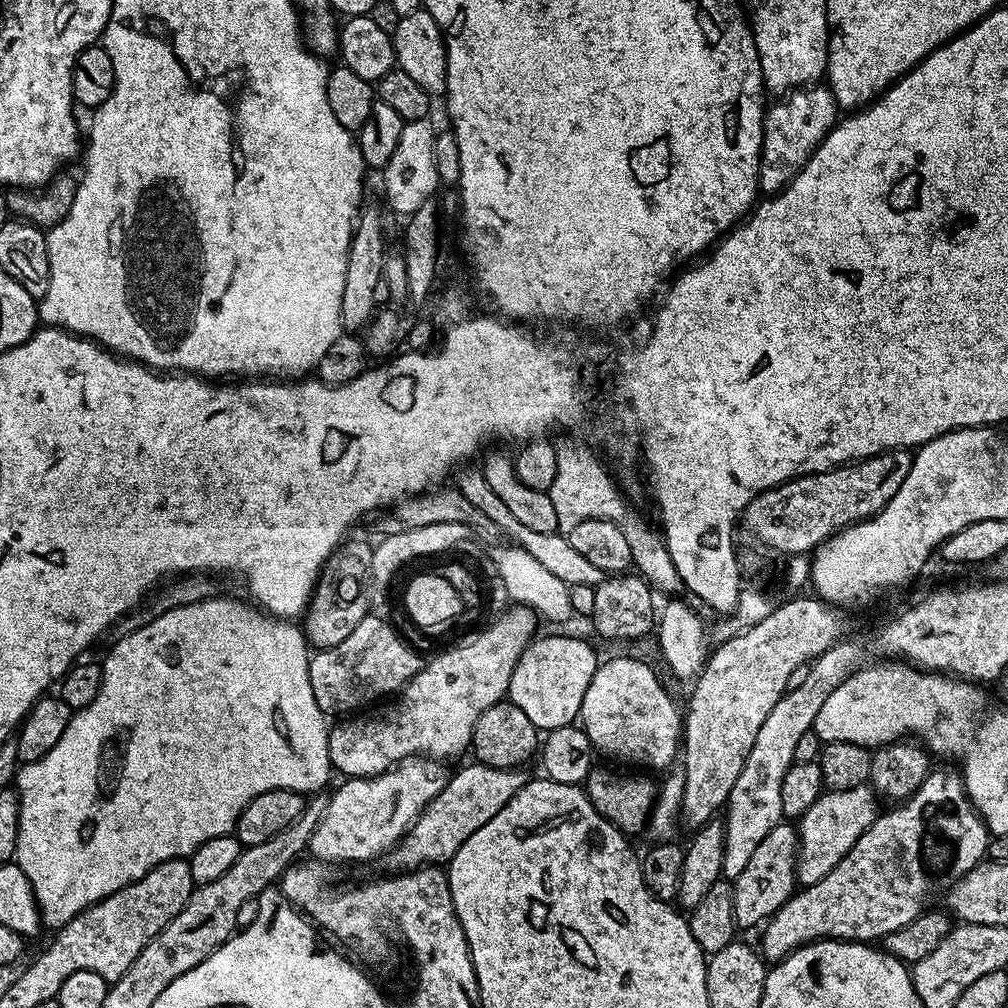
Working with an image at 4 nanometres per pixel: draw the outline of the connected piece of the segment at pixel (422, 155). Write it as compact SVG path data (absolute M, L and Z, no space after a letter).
M431 119L405 122L402 135L398 138L398 147L394 149L390 162L382 169L384 196L400 218L412 216L424 202L437 195L440 168L436 165L436 128L432 123Z

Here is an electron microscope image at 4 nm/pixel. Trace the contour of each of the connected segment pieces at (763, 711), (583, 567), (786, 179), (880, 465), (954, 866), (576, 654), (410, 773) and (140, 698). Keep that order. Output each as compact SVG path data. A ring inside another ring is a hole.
M800 596L785 604L777 603L770 618L762 618L762 622L758 622L753 628L729 635L728 641L717 652L715 649L709 655L703 672L691 685L693 688L692 697L688 700L688 712L686 708L682 716L684 801L680 803L683 823L688 823L689 829L702 827L727 805L730 790L734 790L734 782L738 782L738 774L742 774L746 758L750 758L754 738L758 738L758 730L762 730L762 722L766 722L770 710L774 710L774 706L789 689L790 674L794 674L798 666L811 664L816 657L830 650L830 646L849 635L849 613L845 609L809 596Z
M472 466L461 467L455 473L455 487L460 489L460 493L477 510L482 510L482 514L486 514L486 518L490 518L490 522L494 522L494 526L501 533L505 532L512 539L509 541L515 547L526 550L526 554L531 554L545 570L550 570L550 574L554 574L554 578L559 578L569 588L574 586L595 588L596 585L603 583L606 574L602 570L598 570L598 566L594 566L583 554L578 554L578 550L574 550L574 546L570 546L567 535L561 535L558 531L550 534L538 534L538 530L530 530L530 526L522 526L522 522L518 522L518 518L514 518L514 514L510 514L510 506L506 506L506 502L502 502L502 498L498 498L498 494L494 494L494 490L490 490L483 471L479 467L468 467Z
M827 86L794 88L777 100L780 100L777 104L767 105L762 126L758 182L759 191L764 194L783 192L785 186L804 169L808 159L815 154L816 147L838 123L838 105L831 88Z
M896 448L892 452L884 452L881 456L871 456L868 460L858 460L842 468L831 468L828 472L817 472L815 476L800 476L796 480L787 480L777 488L759 492L742 513L742 528L749 532L760 544L769 544L784 558L811 554L830 537L848 528L854 522L870 520L877 516L890 502L890 498L899 496L902 482L906 482L906 474L910 474L910 466L914 463L911 451Z
M940 768L929 771L926 779L922 782L922 786L914 795L909 796L907 800L897 803L888 813L877 815L872 821L872 825L862 834L862 838L858 838L858 842L854 842L854 846L850 850L850 854L846 854L846 858L842 858L842 862L838 862L838 866L834 866L834 870L830 870L830 874L826 874L826 878L822 878L818 882L801 887L793 892L792 896L780 907L778 911L763 925L764 937L758 943L759 951L762 953L765 961L779 962L785 960L791 952L797 948L803 948L806 944L811 944L817 940L854 940L857 942L880 942L886 934L894 934L894 930L901 929L908 922L914 922L914 918L918 918L920 913L929 907L928 904L936 895L947 893L948 889L955 886L964 875L970 870L974 870L974 866L978 866L985 857L988 856L988 845L990 843L990 833L986 825L984 825L984 817L977 812L976 807L972 805L968 798L968 792L964 788L964 777L959 771L956 772L952 768Z
M544 636L533 639L512 671L507 699L538 730L567 728L579 717L582 698L598 667L596 652L576 636ZM541 639L541 640L540 640Z
M409 758L391 768L388 771L383 772L380 776L370 776L367 778L348 778L343 781L344 785L341 786L340 789L337 790L336 793L331 793L328 796L328 806L326 808L326 812L322 814L321 821L318 822L317 829L314 830L313 837L310 838L307 851L311 853L313 857L317 860L322 860L326 864L331 864L333 866L341 866L340 864L344 864L347 860L370 860L374 856L376 858L383 857L385 852L391 850L391 848L396 847L399 844L402 837L408 835L408 829L412 827L412 824L415 820L419 818L421 814L424 812L424 808L428 803L433 800L440 791L446 786L446 782L448 781L450 772L441 761L434 760L431 758Z
M218 596L172 608L169 612L163 612L161 616L152 617L152 621L149 624L139 628L136 632L132 632L129 636L120 636L117 639L117 644L109 650L108 657L102 660L104 674L98 698L94 698L94 702L90 706L73 711L70 726L66 726L66 734L62 738L58 738L58 746L54 746L54 750L50 750L50 754L38 758L38 762L23 765L14 777L14 788L20 797L20 826L18 828L18 838L16 839L14 860L26 874L29 882L32 883L32 888L36 891L36 900L40 907L41 919L47 927L49 924L52 930L63 928L82 910L94 906L100 900L105 900L107 896L114 894L118 890L122 890L122 886L130 886L134 882L138 882L147 872L154 870L154 866L158 866L167 860L187 858L192 855L194 850L198 850L198 846L202 846L202 842L210 842L210 838L218 838L219 836L235 833L236 823L242 814L242 810L246 810L246 806L250 802L254 802L254 798L258 798L258 794L266 794L270 790L294 790L295 792L305 794L316 794L324 788L322 786L327 782L328 775L333 775L334 769L330 762L330 750L328 749L330 724L325 717L324 711L320 709L318 702L314 698L314 690L310 690L310 670L308 669L310 645L303 631L295 623L270 616L267 612L253 606L251 603L248 603L249 605L243 604L240 600L227 600L224 596Z

